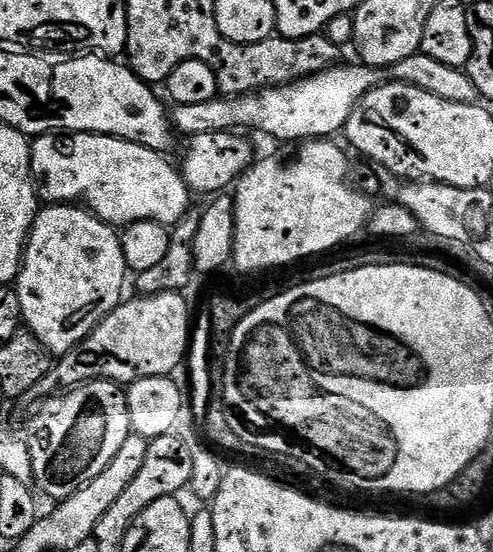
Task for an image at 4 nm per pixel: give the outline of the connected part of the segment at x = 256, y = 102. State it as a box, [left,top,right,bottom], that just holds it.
[171,64,387,144]

